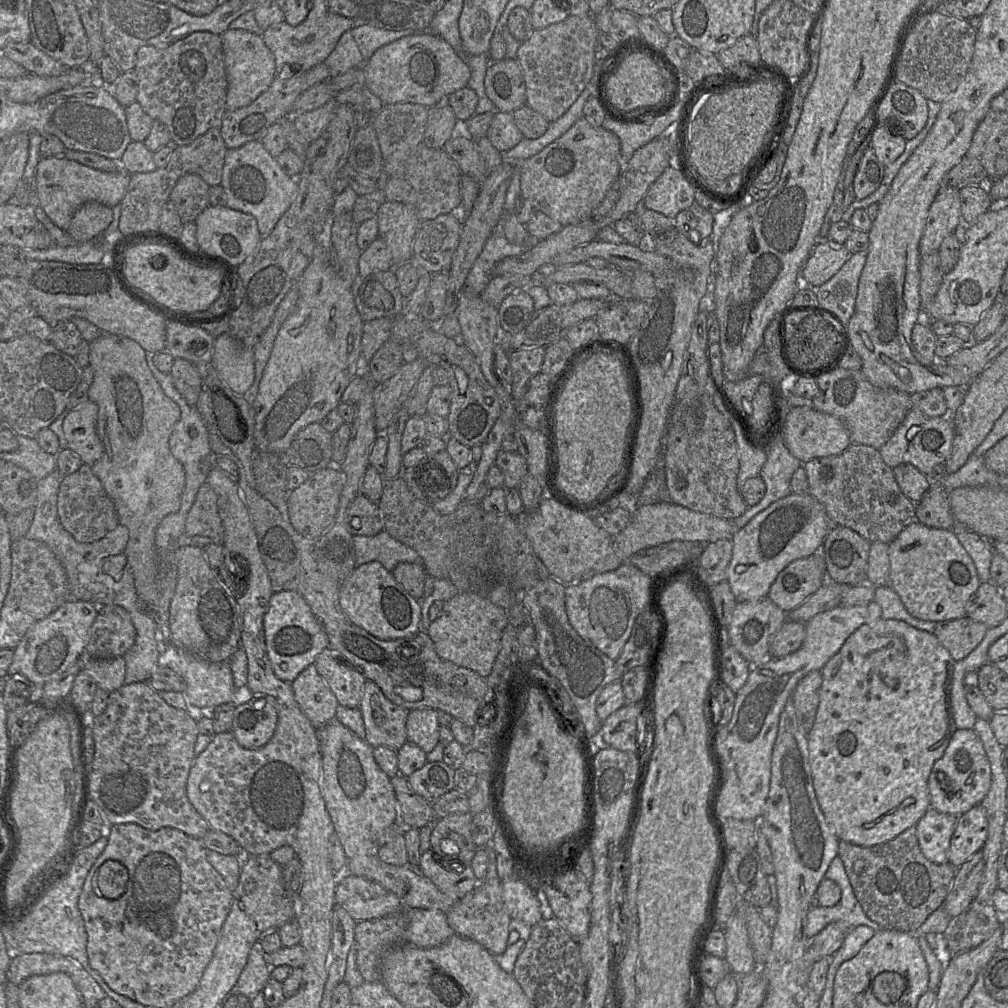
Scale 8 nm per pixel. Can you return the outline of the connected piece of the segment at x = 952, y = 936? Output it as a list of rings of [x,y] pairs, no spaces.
[[[974,901],[960,915],[951,918],[943,933],[946,948],[951,955],[971,950],[987,940],[1002,926],[1002,915],[992,903]]]

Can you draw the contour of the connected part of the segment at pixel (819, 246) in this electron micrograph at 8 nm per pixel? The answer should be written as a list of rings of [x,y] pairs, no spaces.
[[[819,240],[801,270],[801,282],[818,288],[833,277],[851,255],[844,245]]]

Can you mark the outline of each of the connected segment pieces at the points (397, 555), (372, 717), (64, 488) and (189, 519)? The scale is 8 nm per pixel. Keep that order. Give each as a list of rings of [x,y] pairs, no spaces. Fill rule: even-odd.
[[[385,530],[373,536],[352,536],[355,566],[370,561],[378,561],[388,571],[392,571],[399,563],[416,563],[423,565],[421,557],[411,547],[397,541]]]
[[[366,680],[359,705],[365,725],[365,740],[373,748],[385,746],[398,751],[406,742],[406,720],[410,710],[393,704],[372,681]]]
[[[84,463],[76,472],[62,478],[58,491],[57,512],[62,526],[80,543],[100,540],[119,524],[113,501],[93,474],[91,466]]]
[[[204,483],[196,494],[185,520],[187,536],[206,536],[213,542],[222,543],[224,528],[219,516],[217,496],[208,483]]]

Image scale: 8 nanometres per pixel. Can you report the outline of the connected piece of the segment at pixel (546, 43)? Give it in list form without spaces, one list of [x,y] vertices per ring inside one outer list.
[[[591,13],[570,15],[543,29],[534,29],[516,54],[525,80],[526,104],[549,122],[561,117],[594,75],[594,55],[600,34]]]

